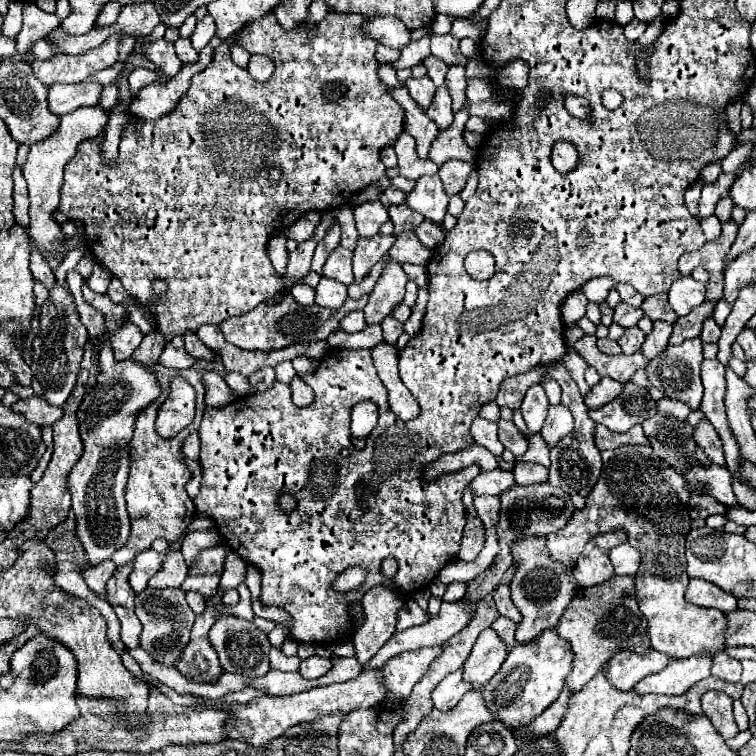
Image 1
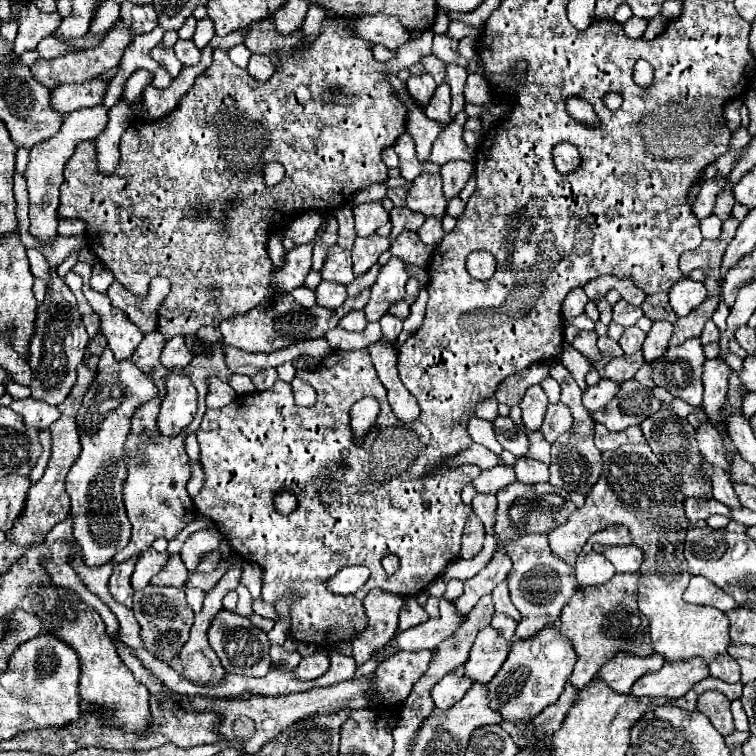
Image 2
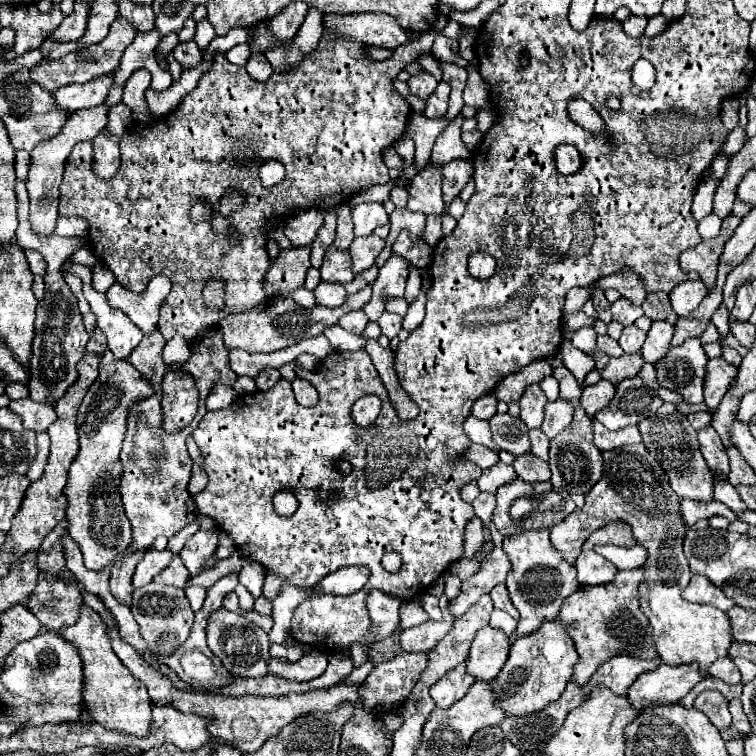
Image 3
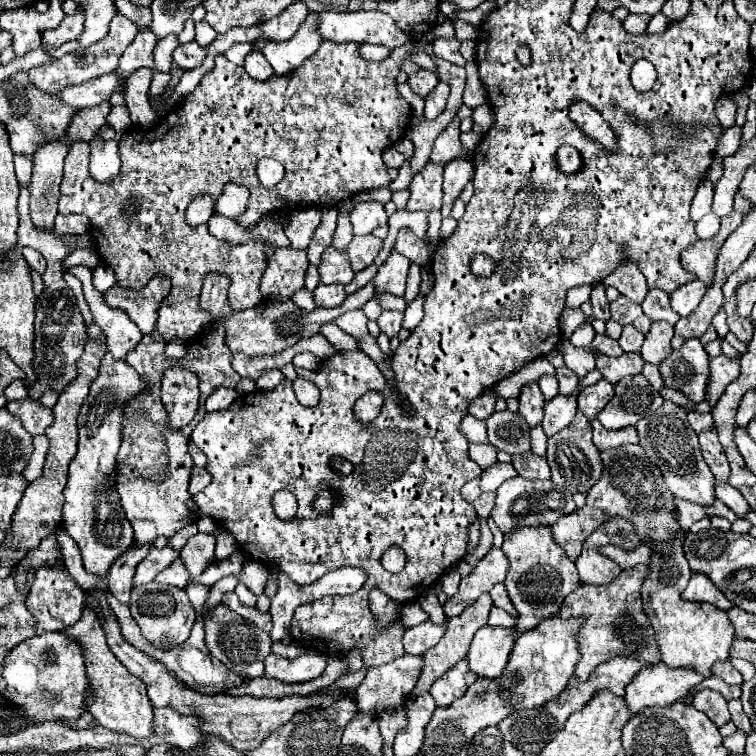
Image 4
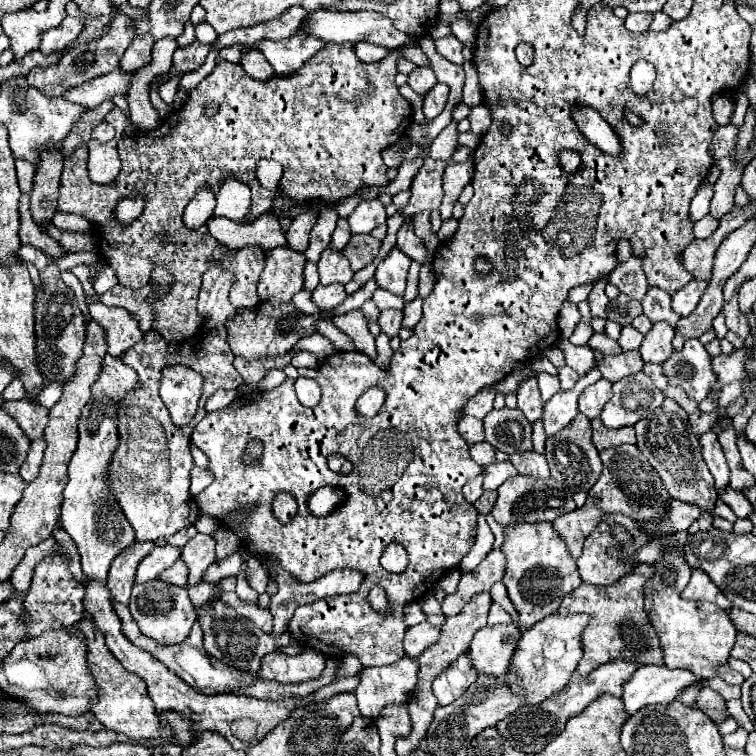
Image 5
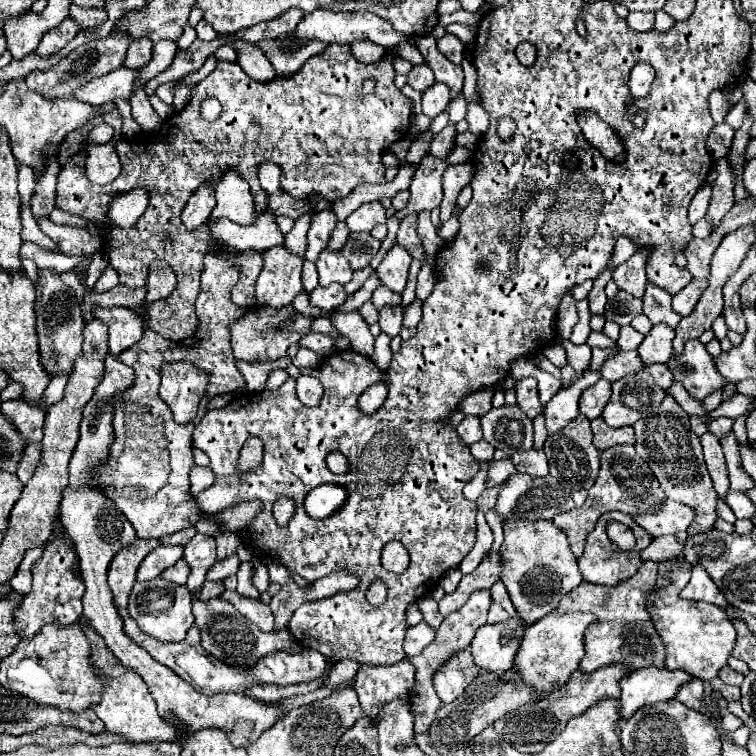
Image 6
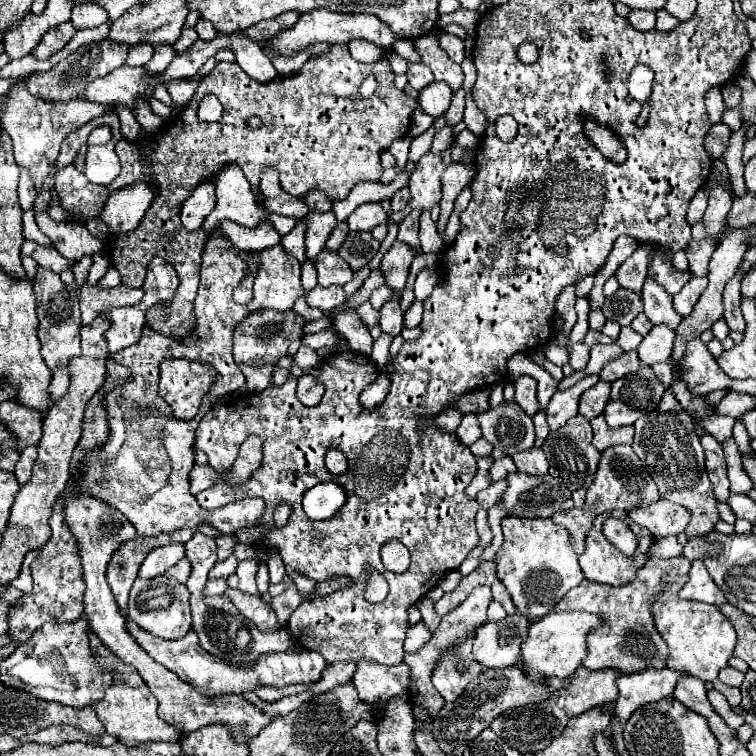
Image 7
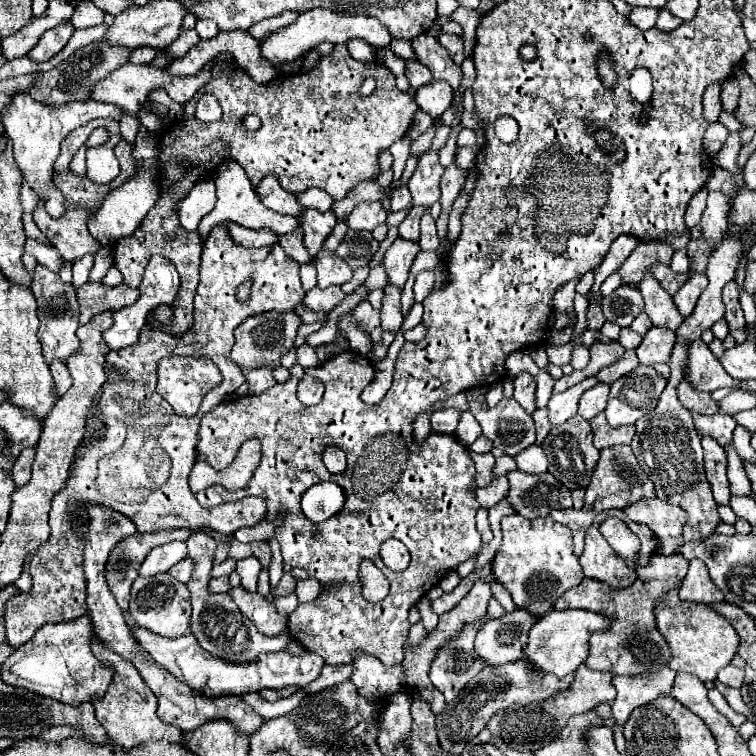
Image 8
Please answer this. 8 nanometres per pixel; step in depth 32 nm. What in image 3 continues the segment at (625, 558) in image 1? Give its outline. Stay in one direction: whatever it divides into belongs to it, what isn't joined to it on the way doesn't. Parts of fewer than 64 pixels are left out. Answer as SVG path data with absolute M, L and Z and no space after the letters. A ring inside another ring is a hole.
M638 544L632 548L598 546L596 552L602 554L604 558L608 558L618 570L632 570L632 568L644 566L646 558L648 558L648 550L644 550L644 546L638 546Z

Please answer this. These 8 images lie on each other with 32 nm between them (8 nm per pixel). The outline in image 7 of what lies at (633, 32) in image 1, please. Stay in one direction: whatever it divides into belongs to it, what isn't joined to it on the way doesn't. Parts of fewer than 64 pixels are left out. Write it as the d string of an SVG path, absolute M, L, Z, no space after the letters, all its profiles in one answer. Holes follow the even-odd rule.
M632 10L628 16L628 22L638 28L638 30L652 30L656 24L656 12L648 12L648 10Z

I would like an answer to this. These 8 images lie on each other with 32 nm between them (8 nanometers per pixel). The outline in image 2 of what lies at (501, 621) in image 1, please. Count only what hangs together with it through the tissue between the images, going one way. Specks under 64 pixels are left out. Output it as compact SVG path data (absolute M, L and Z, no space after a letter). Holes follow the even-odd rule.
M494 612L492 616L492 628L496 628L508 642L514 640L514 630L516 630L516 620L512 620L510 616L504 616L502 612Z

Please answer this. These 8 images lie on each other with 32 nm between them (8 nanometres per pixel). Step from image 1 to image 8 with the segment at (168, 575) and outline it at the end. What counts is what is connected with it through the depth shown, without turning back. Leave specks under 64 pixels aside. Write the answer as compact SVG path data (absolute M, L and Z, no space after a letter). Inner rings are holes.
M184 558L182 562L178 562L176 566L172 566L172 568L170 568L170 574L172 574L176 580L184 582L184 584L190 580L192 572L194 572L194 562L192 562L190 558Z

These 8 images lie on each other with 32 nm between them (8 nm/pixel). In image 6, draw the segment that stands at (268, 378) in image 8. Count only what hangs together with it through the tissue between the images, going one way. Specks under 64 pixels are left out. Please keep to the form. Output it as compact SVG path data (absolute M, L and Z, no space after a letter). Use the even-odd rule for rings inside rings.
M284 356L276 362L264 362L264 364L248 364L248 362L236 362L238 370L246 378L246 390L248 392L262 392L264 384L274 368L288 368L292 364L290 356Z

